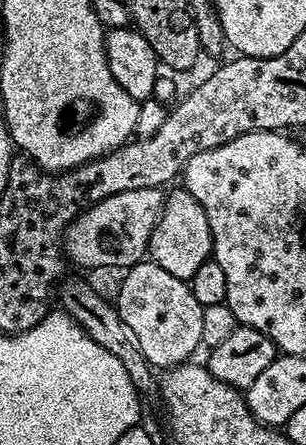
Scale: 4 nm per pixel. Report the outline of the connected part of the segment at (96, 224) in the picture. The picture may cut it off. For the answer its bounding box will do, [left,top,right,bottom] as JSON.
[64,187,167,271]

